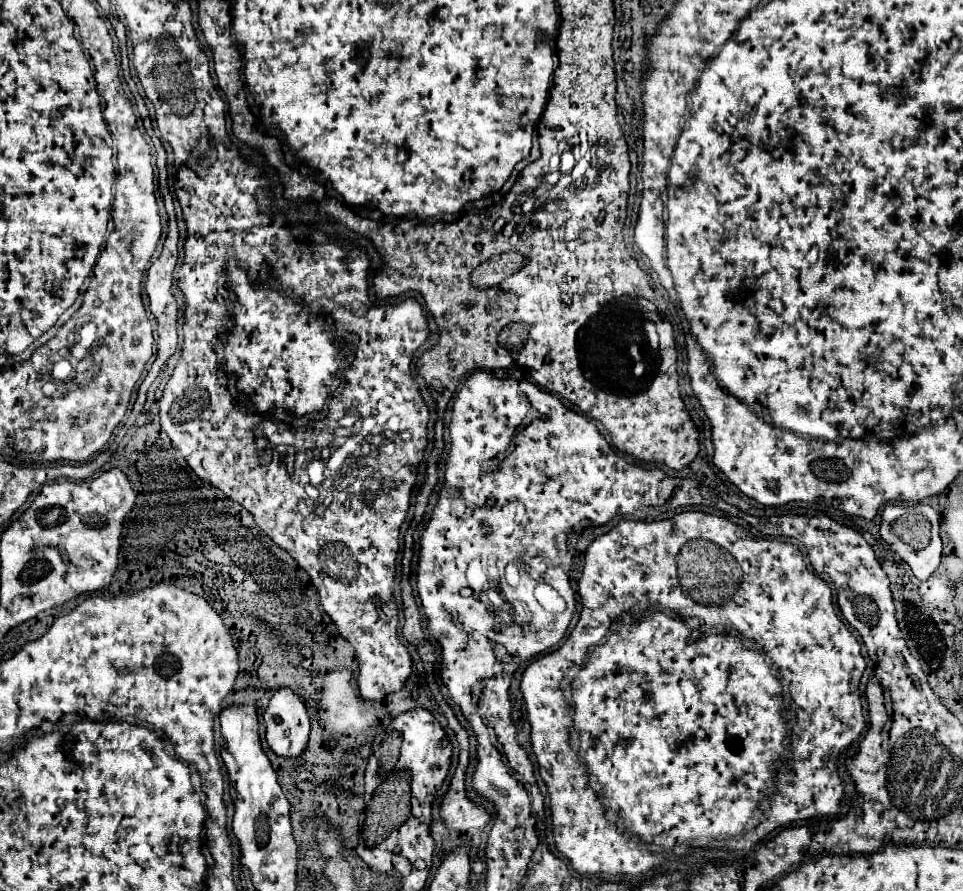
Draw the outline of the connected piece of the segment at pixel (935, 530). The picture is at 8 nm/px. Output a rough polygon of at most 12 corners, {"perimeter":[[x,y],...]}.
{"perimeter":[[888,504],[880,536],[916,578],[942,556],[940,518],[926,504]]}

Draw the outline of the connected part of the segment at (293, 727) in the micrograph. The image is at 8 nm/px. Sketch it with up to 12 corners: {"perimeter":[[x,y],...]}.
{"perimeter":[[278,688],[264,712],[266,742],[300,756],[310,718],[298,694]]}

